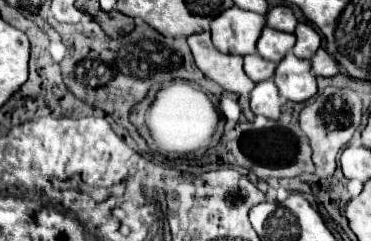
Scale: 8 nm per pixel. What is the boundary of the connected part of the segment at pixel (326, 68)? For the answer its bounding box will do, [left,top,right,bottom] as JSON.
[311,48,339,76]

